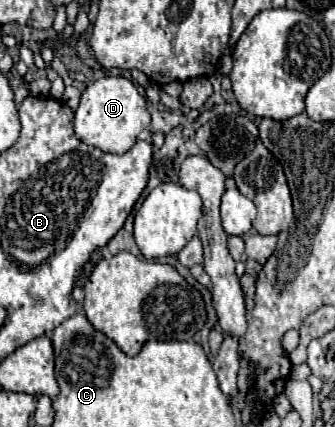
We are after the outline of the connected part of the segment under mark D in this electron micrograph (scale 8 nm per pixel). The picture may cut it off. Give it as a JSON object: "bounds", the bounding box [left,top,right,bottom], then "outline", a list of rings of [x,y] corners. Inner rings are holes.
{"bounds":[75,76,151,154],"outline":[[[105,76],[95,80],[81,94],[81,102],[75,110],[75,136],[103,152],[125,154],[137,140],[137,136],[149,126],[151,116],[147,110],[147,100],[137,92],[135,84],[123,76]]]}

